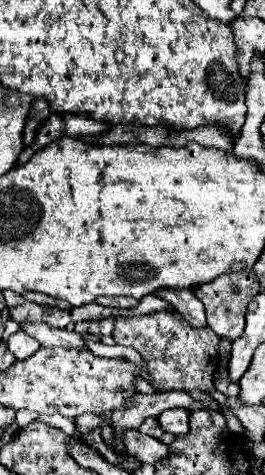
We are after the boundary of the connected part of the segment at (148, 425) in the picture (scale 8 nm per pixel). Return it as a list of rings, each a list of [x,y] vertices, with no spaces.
[[[154,417],[144,419],[144,423],[138,427],[138,431],[144,433],[144,435],[150,435],[150,437],[154,437],[154,439],[160,439],[162,433],[164,433],[164,431],[160,429],[160,425],[158,425],[158,421],[156,421]]]

